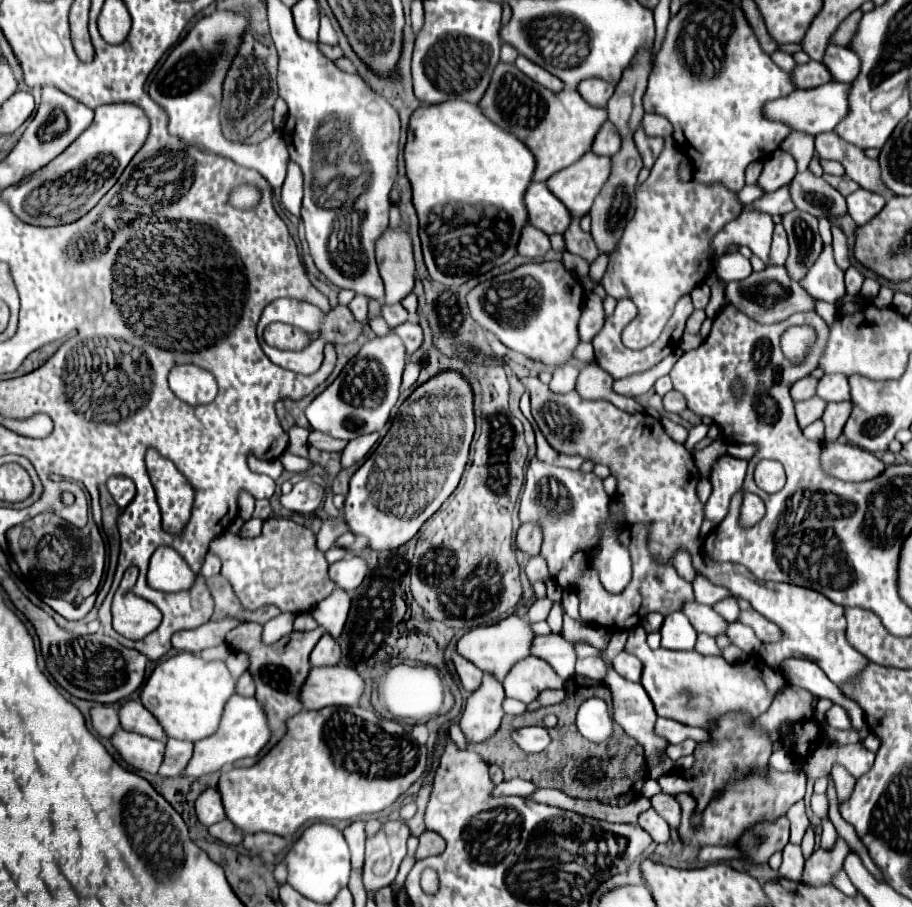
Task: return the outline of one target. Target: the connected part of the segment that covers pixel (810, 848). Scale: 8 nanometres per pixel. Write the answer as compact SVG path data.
M808 826L804 838L801 842L801 849L805 860L807 860L811 854L814 852L815 847L815 834L812 826Z

